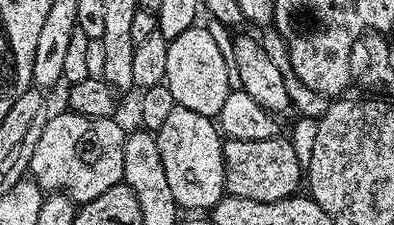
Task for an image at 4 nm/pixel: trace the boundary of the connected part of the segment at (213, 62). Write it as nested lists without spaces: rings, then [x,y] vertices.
[[[193,26],[170,40],[166,79],[164,83],[172,92],[177,107],[193,110],[214,118],[223,109],[224,101],[232,91],[232,72],[225,60],[216,38],[206,26]]]

